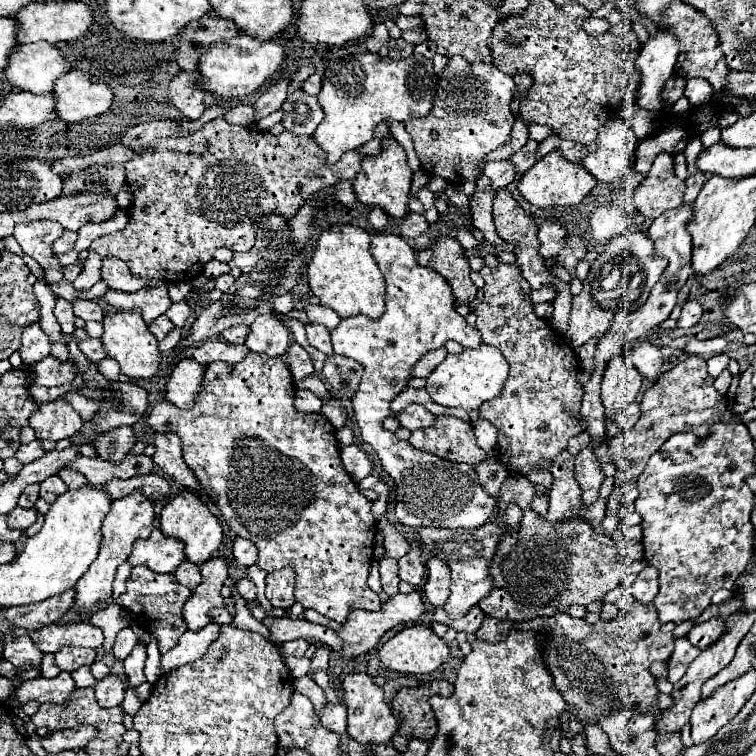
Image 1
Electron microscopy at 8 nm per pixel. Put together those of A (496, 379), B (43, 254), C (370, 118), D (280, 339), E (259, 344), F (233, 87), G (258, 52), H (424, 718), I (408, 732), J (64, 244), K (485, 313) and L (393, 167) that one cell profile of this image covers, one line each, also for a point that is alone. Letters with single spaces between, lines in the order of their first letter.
A
B
C
D E
F G
H I
J
K
L

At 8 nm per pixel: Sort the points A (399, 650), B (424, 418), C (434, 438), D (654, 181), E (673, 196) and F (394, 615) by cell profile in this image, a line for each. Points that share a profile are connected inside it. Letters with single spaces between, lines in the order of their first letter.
A
B
C
D E
F

